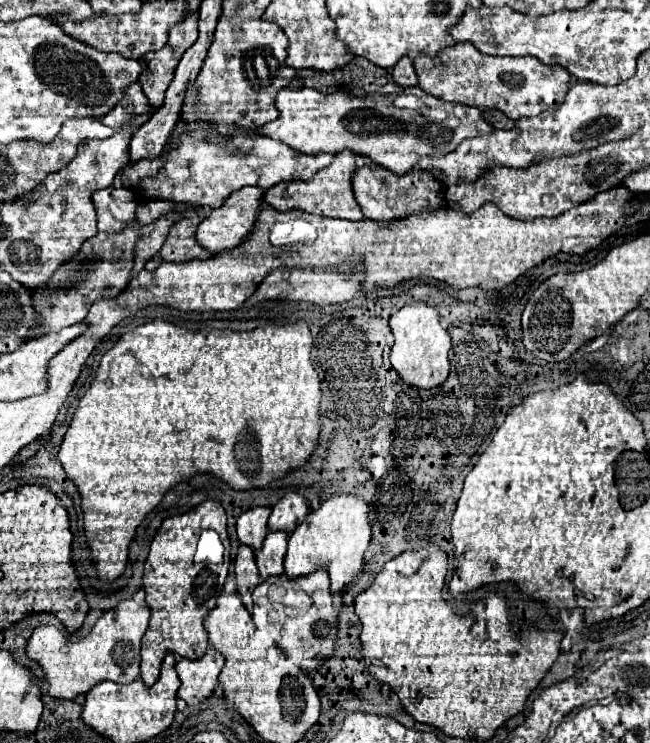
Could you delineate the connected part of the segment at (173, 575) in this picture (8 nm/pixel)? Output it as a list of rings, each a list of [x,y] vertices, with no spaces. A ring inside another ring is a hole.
[[[206,500],[188,514],[166,518],[150,544],[150,554],[144,564],[144,592],[146,604],[150,608],[150,626],[142,638],[142,682],[152,686],[158,680],[162,658],[172,652],[180,658],[198,660],[208,648],[208,634],[204,630],[204,618],[216,606],[216,600],[222,592],[224,580],[228,576],[228,532],[226,532],[226,512],[220,502]],[[202,530],[216,530],[222,544],[226,546],[224,562],[218,564],[218,570],[202,570],[194,564],[196,542]]]

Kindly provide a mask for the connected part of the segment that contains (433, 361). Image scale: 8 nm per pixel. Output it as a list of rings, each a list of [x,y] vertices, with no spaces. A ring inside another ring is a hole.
[[[424,302],[404,306],[390,318],[390,328],[396,338],[392,352],[390,352],[390,362],[392,362],[392,368],[398,372],[398,376],[406,384],[422,388],[422,390],[442,386],[446,378],[450,376],[448,352],[452,344],[450,344],[448,332],[440,326],[438,310]]]

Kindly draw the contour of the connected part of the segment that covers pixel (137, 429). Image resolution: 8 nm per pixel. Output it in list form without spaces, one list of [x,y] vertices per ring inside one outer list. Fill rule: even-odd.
[[[154,320],[144,326],[138,326],[134,332],[124,334],[112,350],[108,350],[100,362],[100,370],[96,380],[92,382],[90,390],[80,400],[80,406],[74,412],[74,420],[62,440],[58,460],[66,472],[66,478],[72,480],[80,492],[80,506],[84,514],[84,534],[90,548],[90,560],[96,564],[98,578],[102,582],[112,582],[124,574],[126,562],[128,562],[128,546],[134,540],[134,534],[142,520],[152,512],[164,498],[168,490],[172,490],[176,484],[190,480],[192,476],[206,472],[222,482],[226,482],[232,490],[244,492],[244,490],[264,490],[274,480],[284,478],[286,474],[304,468],[306,460],[312,456],[318,436],[322,430],[320,422],[320,380],[318,374],[310,362],[310,350],[312,350],[312,336],[304,322],[296,324],[264,324],[262,328],[256,328],[252,332],[232,332],[232,330],[210,330],[208,336],[190,332],[186,328],[174,326],[164,320]]]

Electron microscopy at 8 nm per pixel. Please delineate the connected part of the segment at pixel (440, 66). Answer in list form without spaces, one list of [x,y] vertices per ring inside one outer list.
[[[456,44],[452,48],[446,48],[438,58],[416,56],[414,66],[418,74],[418,86],[424,92],[446,102],[470,104],[480,110],[500,110],[512,120],[518,120],[522,116],[536,116],[538,112],[554,104],[562,104],[570,86],[570,74],[562,66],[542,64],[534,56],[486,56],[472,44]]]

